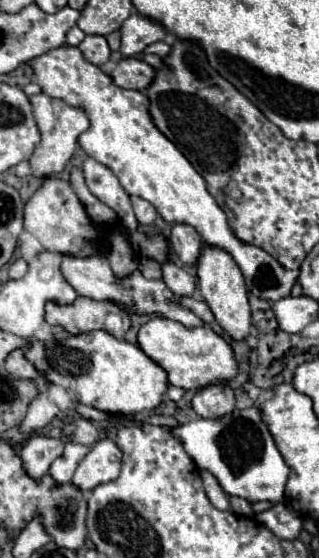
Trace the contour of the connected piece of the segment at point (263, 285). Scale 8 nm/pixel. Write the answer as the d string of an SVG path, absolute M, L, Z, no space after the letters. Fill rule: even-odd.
M58 47L30 61L38 85L50 97L62 99L70 107L82 109L90 119L90 129L80 135L80 147L88 157L106 165L126 189L128 195L142 197L156 207L166 223L192 225L206 245L224 249L238 263L248 291L264 301L278 301L290 295L298 271L284 269L270 253L256 245L240 241L226 221L226 213L218 207L206 189L206 181L194 171L190 161L154 127L148 113L148 97L142 91L126 91L112 83L112 79L88 63L78 47Z

